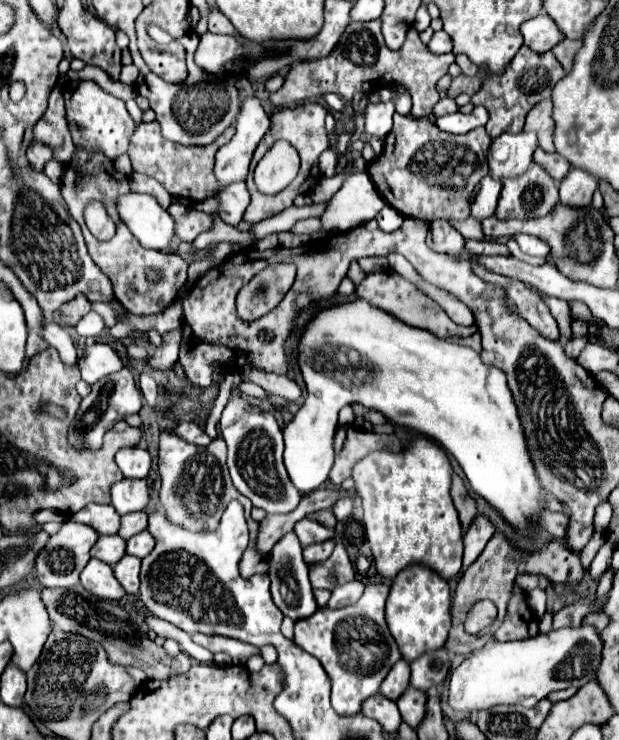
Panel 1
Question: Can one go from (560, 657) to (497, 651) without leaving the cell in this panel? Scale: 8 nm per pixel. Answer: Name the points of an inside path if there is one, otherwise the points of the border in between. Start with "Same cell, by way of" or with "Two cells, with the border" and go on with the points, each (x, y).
Same cell, by way of (528, 659)

